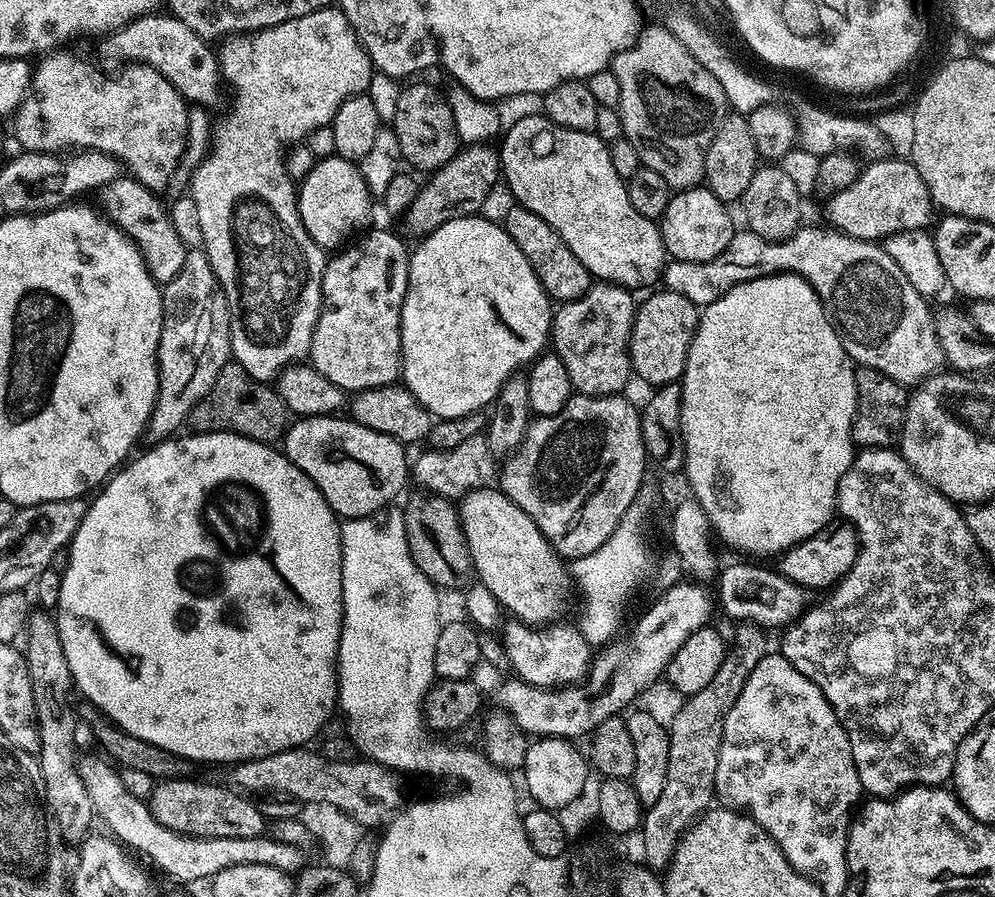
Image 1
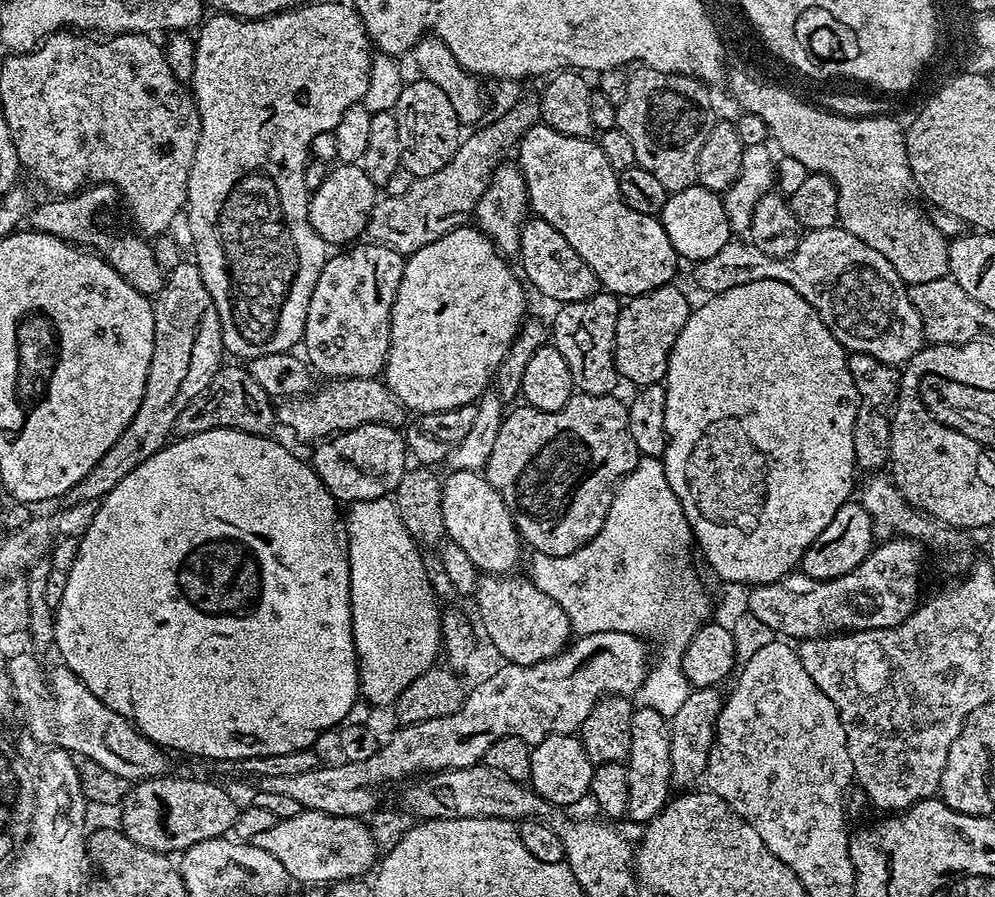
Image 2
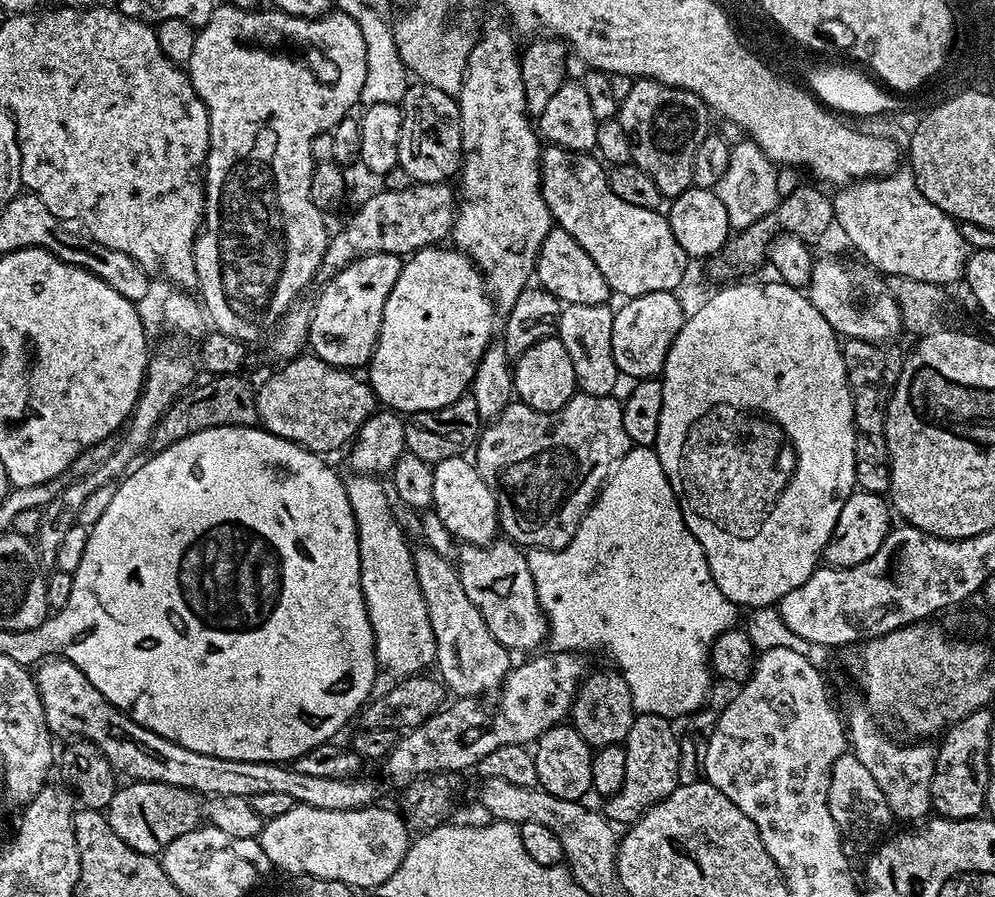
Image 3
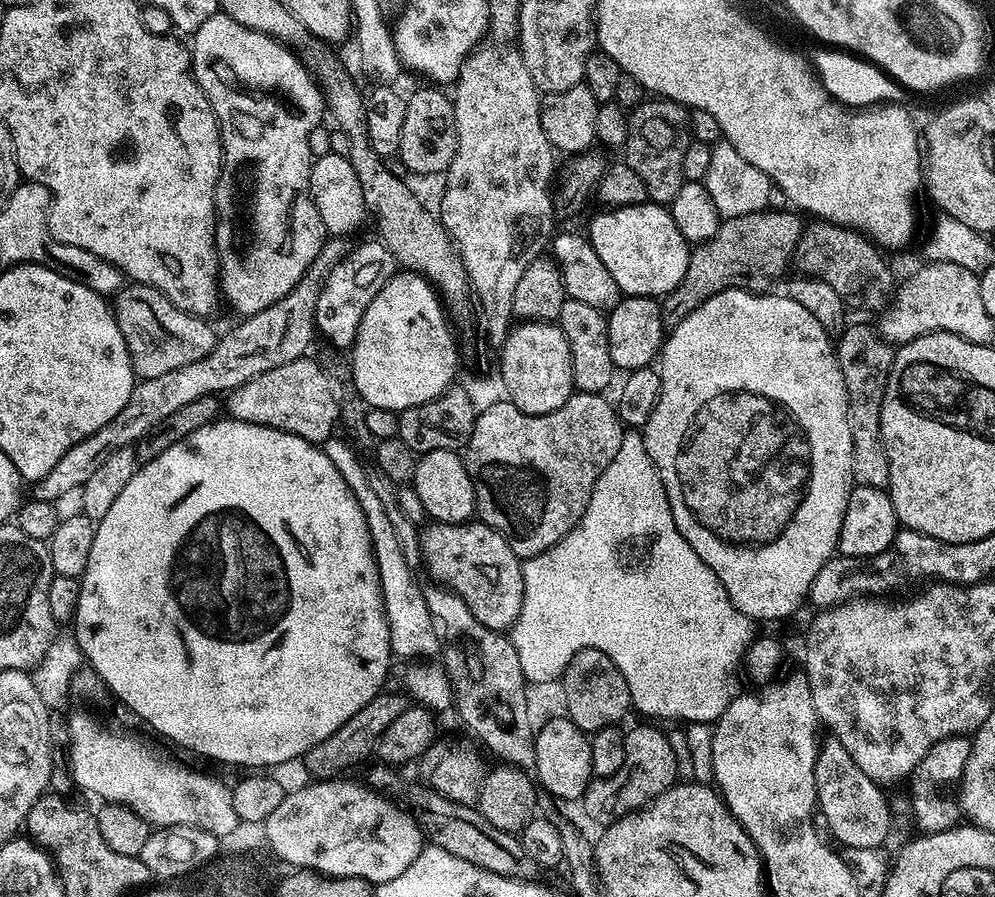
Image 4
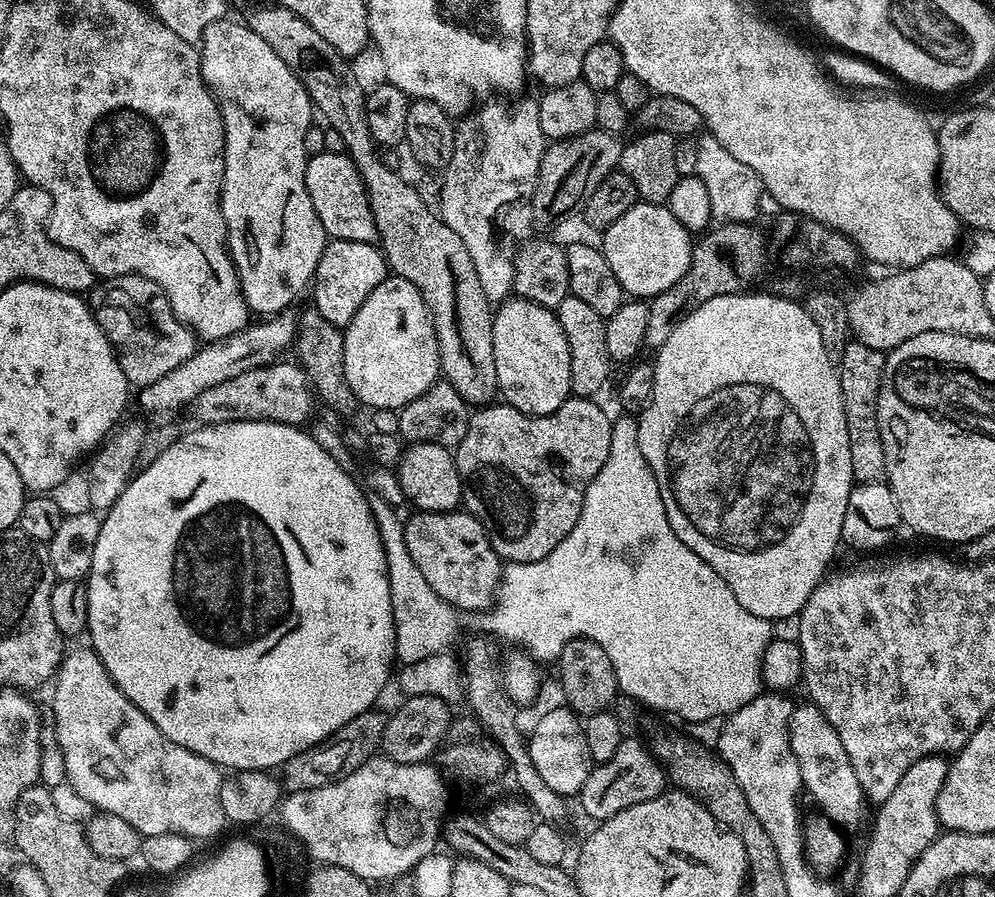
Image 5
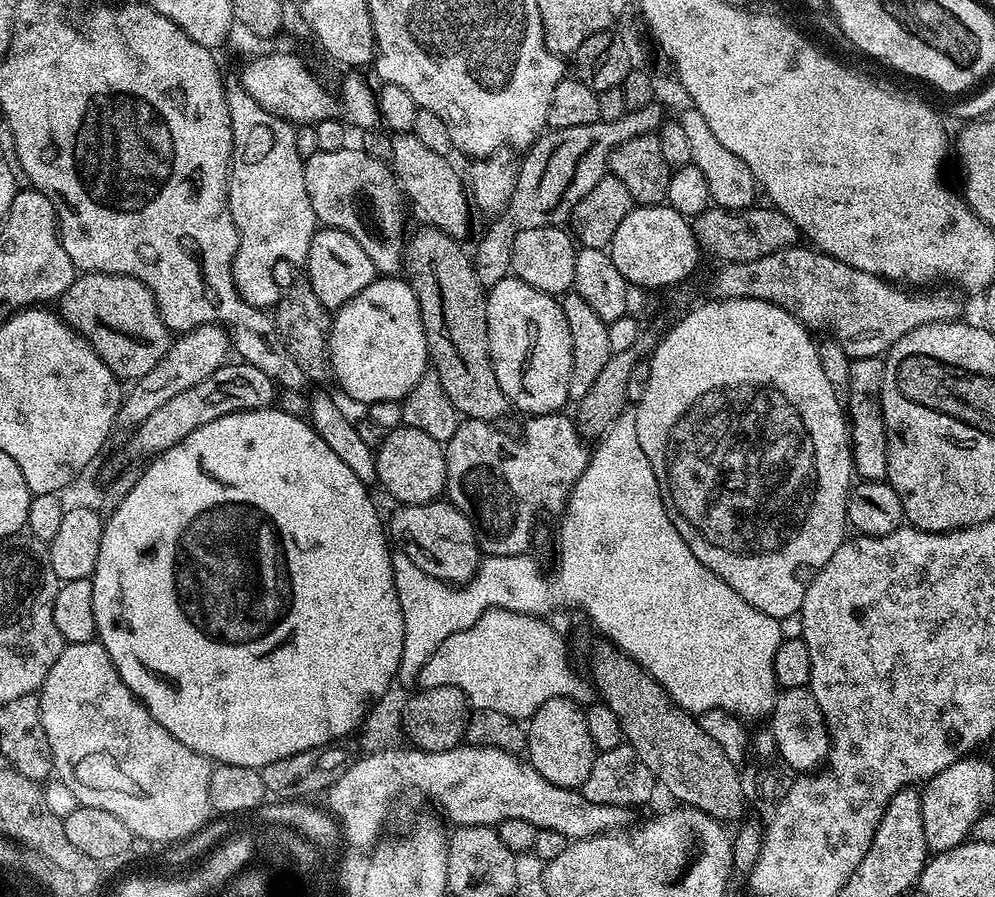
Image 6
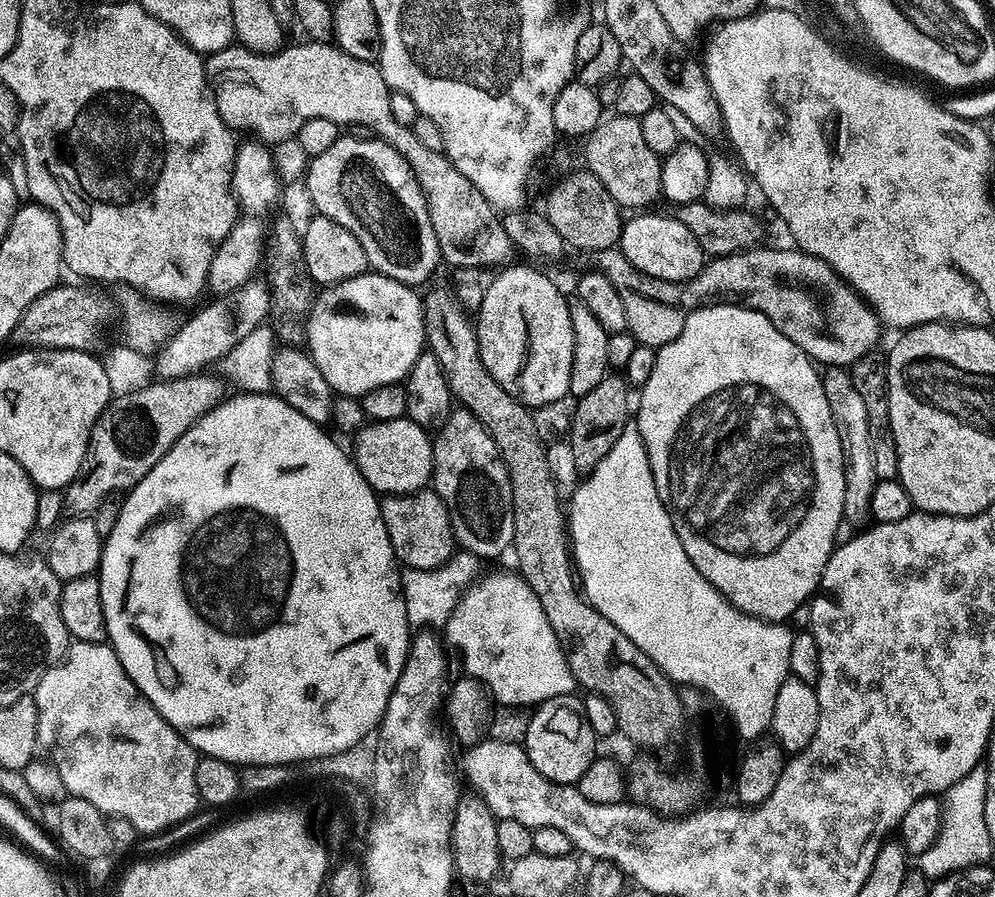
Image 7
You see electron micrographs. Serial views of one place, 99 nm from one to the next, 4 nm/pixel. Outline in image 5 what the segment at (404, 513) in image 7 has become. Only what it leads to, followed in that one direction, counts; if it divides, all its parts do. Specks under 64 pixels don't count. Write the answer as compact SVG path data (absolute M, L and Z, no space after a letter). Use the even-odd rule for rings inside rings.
M421 512L411 513L412 517L404 520L404 541L414 566L422 570L422 578L430 582L430 590L438 594L453 608L464 612L476 612L479 608L487 609L493 603L502 579L502 561L488 541L488 532L468 512Z

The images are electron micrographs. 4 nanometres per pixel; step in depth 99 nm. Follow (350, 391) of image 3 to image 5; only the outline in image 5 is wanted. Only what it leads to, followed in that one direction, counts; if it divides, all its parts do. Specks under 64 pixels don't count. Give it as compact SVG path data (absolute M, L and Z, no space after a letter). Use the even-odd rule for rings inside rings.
M277 362L246 370L246 374L230 378L230 382L218 382L218 386L202 390L202 394L192 400L190 411L200 419L197 421L201 425L225 424L235 420L265 420L279 424L307 425L313 419L313 384L299 363L284 363Z

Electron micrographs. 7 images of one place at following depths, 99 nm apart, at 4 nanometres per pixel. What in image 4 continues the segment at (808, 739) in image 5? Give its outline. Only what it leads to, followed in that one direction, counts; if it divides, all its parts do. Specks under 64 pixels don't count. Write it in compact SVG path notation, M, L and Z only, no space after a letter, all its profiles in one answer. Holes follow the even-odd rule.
M829 737L824 745L819 747L815 762L815 786L817 795L817 807L821 817L824 816L827 826L833 836L841 843L844 848L874 848L885 845L890 834L890 828L894 823L891 812L889 797L884 796L884 791L877 781L872 780L868 774L863 773L862 768L854 762L835 737Z

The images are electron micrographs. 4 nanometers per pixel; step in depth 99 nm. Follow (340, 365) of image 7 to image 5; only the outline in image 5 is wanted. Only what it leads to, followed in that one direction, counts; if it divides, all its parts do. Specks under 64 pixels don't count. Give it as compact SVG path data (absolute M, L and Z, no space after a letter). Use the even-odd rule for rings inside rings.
M389 275L362 302L358 314L343 329L344 374L349 390L361 405L373 408L395 408L414 402L441 379L438 338L426 302L406 278Z

